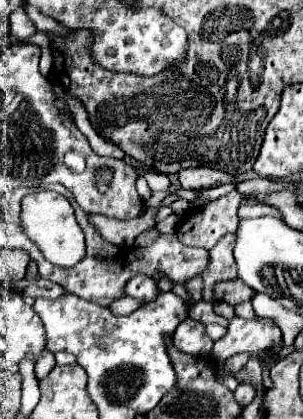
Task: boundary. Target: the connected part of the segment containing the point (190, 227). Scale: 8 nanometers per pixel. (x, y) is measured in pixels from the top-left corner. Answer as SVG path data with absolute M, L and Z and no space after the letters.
M232 190L218 200L212 200L198 210L194 210L188 218L182 220L178 226L178 238L184 246L196 246L196 248L206 248L210 250L218 238L224 234L236 234L238 226L238 216L236 210L240 202L248 204L262 204L264 198L256 198L250 194L242 194L238 190Z

